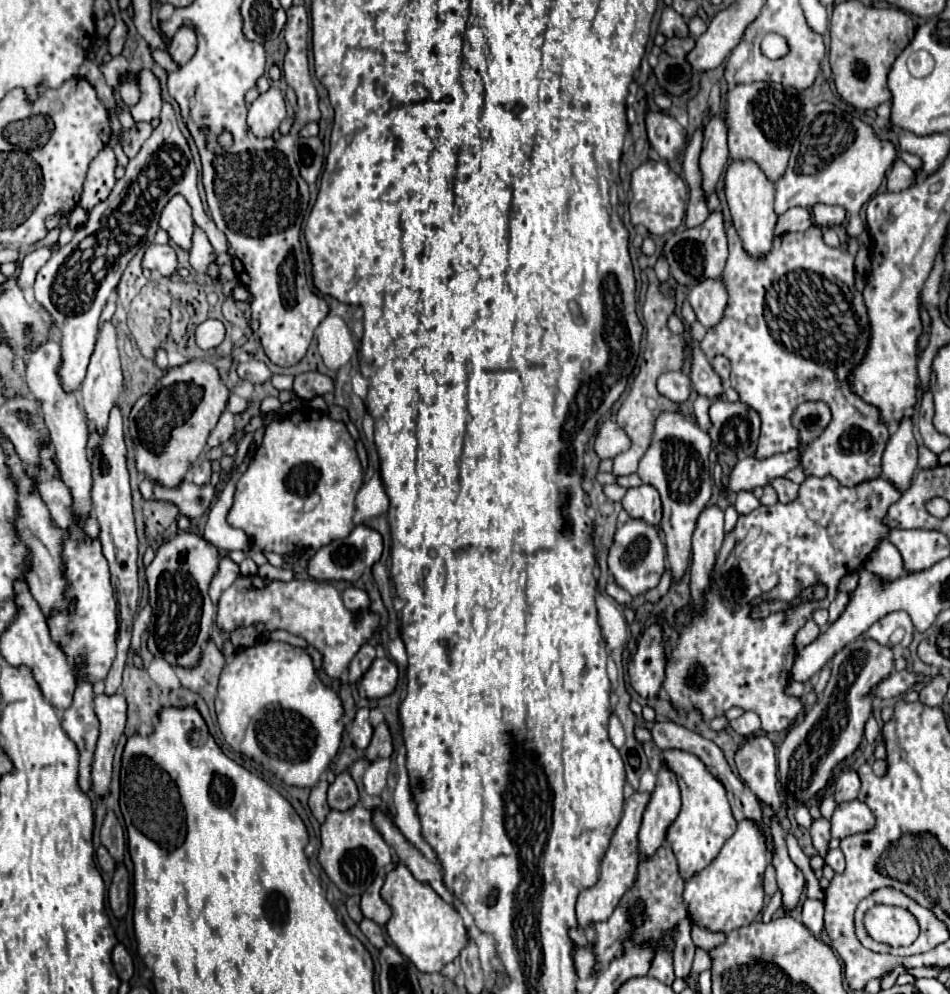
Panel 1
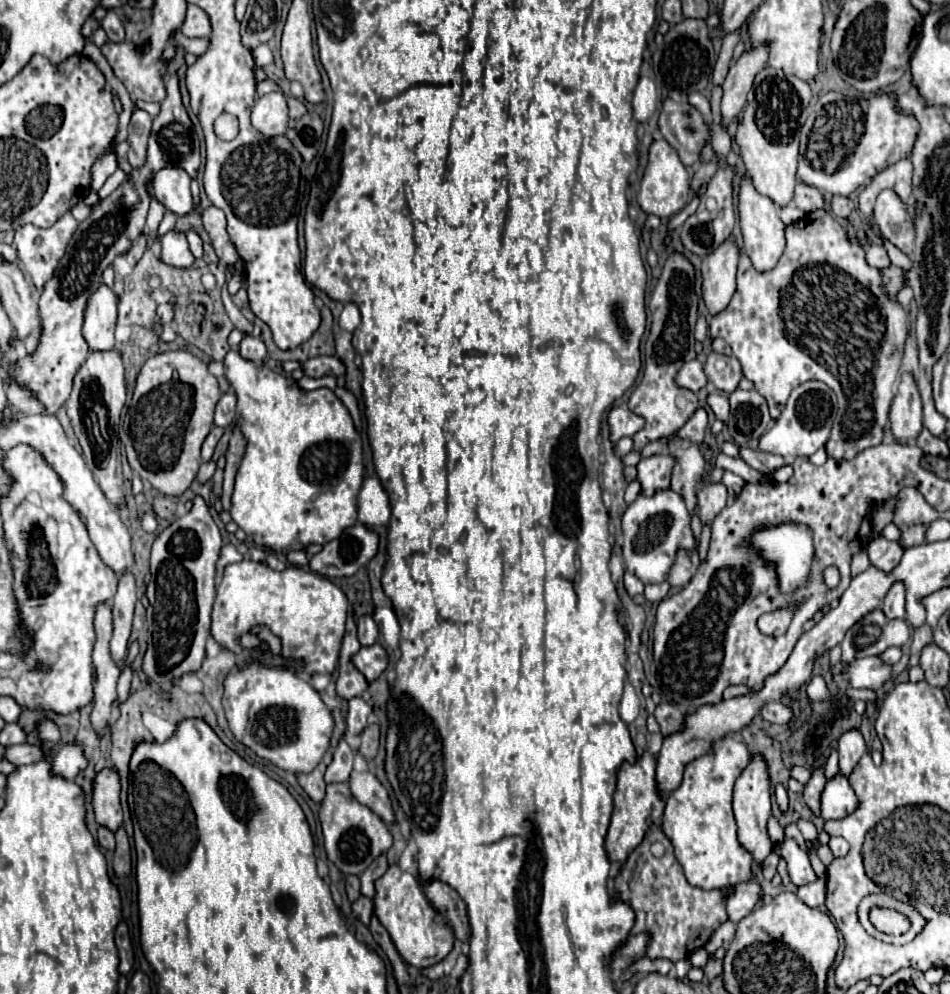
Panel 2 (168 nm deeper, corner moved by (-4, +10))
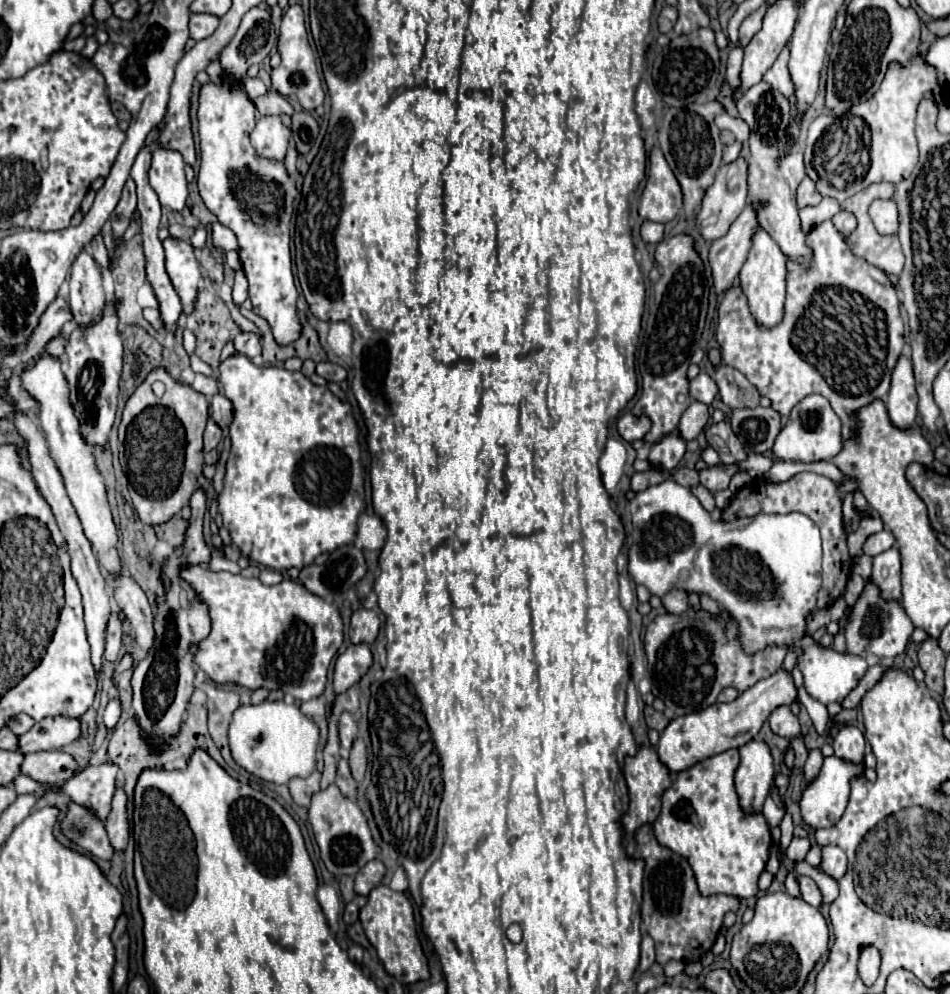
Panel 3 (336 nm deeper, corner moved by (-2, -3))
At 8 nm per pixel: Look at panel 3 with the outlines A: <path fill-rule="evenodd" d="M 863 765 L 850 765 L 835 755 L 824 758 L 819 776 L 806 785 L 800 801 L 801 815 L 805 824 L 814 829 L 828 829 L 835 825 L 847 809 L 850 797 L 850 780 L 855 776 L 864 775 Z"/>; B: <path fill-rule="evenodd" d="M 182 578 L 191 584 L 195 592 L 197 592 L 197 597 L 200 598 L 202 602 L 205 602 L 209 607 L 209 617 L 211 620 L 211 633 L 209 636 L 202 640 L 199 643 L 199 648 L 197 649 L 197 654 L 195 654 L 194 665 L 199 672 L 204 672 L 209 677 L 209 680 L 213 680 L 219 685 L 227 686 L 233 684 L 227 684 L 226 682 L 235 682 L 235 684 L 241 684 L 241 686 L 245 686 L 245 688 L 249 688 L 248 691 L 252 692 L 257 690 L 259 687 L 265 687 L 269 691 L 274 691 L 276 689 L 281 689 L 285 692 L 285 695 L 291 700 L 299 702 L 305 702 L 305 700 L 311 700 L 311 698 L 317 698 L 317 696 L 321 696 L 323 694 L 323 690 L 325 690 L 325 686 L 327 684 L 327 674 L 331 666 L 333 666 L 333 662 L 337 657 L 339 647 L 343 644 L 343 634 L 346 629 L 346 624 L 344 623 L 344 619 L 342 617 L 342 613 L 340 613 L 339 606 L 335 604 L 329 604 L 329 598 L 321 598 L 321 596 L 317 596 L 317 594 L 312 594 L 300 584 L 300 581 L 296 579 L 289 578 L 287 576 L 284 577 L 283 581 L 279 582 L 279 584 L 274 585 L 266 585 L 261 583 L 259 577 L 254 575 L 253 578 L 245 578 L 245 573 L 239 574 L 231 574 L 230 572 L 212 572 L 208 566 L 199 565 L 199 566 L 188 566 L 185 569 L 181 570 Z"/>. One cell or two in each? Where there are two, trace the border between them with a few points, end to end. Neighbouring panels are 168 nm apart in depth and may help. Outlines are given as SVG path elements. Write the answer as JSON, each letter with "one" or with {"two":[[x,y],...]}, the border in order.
{"A":"one","B":"one"}

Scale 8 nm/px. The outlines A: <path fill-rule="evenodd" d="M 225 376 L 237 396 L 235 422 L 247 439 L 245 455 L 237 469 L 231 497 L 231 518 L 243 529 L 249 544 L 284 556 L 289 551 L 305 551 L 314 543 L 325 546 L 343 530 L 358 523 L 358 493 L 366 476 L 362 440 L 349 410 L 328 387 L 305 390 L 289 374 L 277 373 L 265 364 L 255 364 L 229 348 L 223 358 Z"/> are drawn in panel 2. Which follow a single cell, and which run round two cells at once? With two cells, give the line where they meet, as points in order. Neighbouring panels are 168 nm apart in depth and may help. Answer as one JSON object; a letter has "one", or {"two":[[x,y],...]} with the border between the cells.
{"A":"one"}

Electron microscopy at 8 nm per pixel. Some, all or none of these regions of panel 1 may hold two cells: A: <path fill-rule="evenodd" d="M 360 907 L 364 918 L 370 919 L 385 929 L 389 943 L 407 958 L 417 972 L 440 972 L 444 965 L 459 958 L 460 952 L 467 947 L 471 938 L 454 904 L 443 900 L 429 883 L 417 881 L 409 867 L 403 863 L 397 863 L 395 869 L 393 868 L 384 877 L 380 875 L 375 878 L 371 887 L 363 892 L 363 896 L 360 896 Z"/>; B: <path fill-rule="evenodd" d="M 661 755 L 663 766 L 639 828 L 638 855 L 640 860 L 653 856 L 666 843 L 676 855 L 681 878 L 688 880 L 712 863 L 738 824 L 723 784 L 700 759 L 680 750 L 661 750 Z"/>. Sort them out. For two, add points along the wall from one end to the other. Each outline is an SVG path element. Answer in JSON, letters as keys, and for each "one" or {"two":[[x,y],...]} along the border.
{"A":{"two":[[384,877],[379,892],[391,912],[384,927]]},"B":{"two":[[663,766],[674,774],[681,802],[678,814],[667,828],[665,842]]}}

